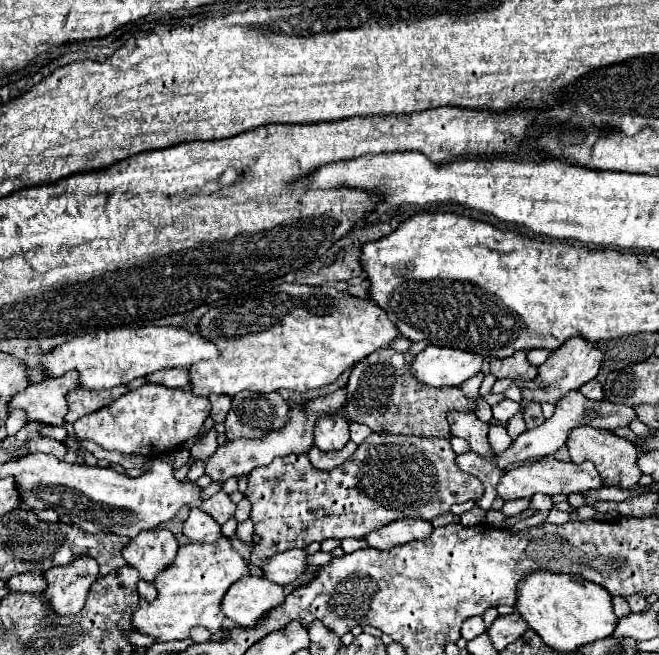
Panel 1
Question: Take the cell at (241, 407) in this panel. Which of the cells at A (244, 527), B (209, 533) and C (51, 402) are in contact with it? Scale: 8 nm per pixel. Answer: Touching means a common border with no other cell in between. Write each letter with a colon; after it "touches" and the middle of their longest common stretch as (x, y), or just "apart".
A: apart
B: apart
C: apart

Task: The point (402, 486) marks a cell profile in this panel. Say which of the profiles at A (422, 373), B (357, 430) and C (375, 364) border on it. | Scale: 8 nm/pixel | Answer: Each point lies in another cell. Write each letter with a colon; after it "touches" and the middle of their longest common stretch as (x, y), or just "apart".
A: apart
B: touches (365, 438)
C: touches (411, 434)

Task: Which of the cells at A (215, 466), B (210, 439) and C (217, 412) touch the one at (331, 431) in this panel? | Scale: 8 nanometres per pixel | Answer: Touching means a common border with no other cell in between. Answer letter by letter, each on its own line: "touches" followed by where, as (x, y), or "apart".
A: touches (313, 429)
B: apart
C: apart

